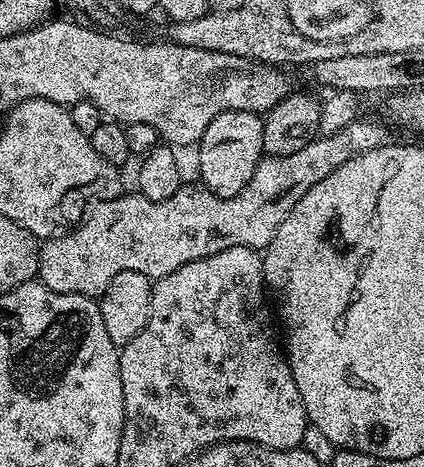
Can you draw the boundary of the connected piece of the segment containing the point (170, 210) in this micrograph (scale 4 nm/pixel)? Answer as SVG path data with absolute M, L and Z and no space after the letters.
M358 118L339 133L317 136L294 154L267 156L260 160L253 178L247 183L245 190L241 190L241 194L236 196L220 198L198 183L195 185L187 182L177 190L177 194L173 194L173 198L165 198L165 202L149 202L149 198L138 194L124 194L112 200L98 201L80 228L56 234L40 247L38 279L49 286L49 290L98 298L103 295L105 286L109 286L109 282L113 282L113 278L121 274L121 270L137 270L137 274L145 274L156 281L165 274L173 274L173 270L181 270L185 262L197 262L197 258L229 250L229 246L249 246L265 250L269 242L273 242L277 226L285 222L285 214L289 214L289 210L293 210L293 206L297 206L297 202L301 202L301 198L305 198L306 192L313 190L313 186L317 186L321 178L333 174L337 166L345 166L349 158L357 158L357 154L377 150L382 144L388 143L388 140L385 125L378 124L375 120Z

